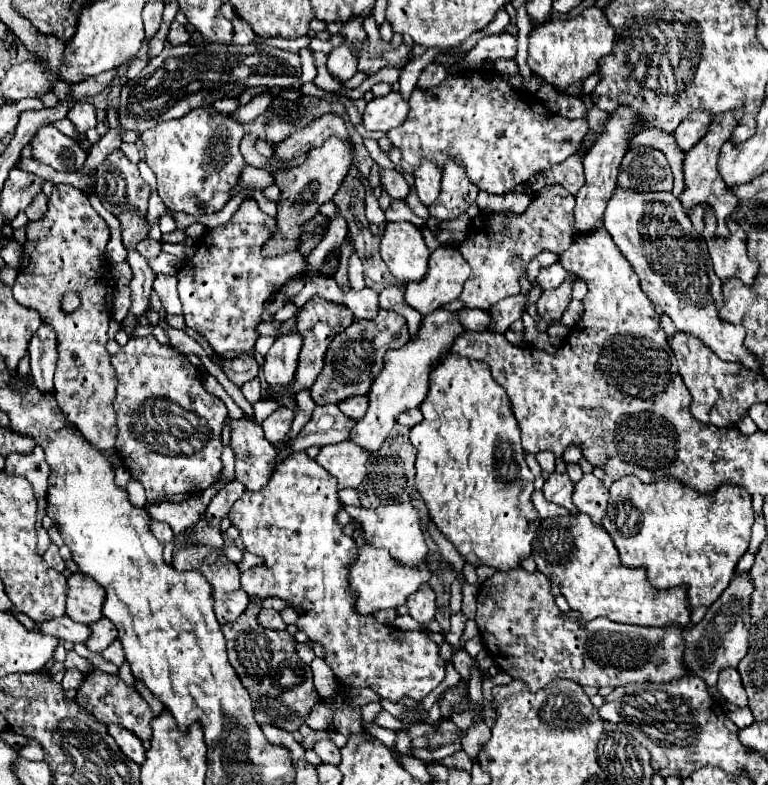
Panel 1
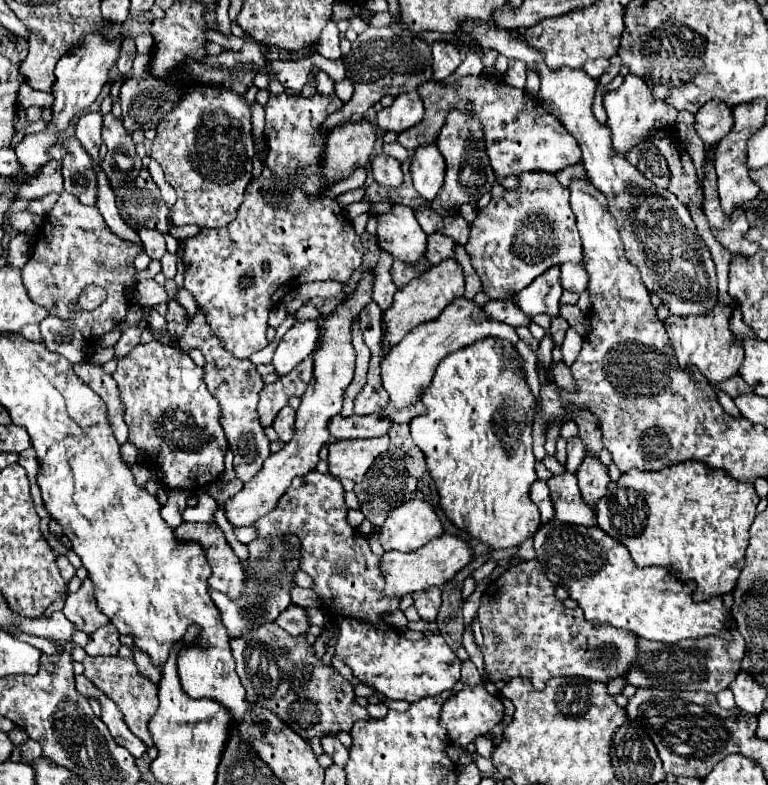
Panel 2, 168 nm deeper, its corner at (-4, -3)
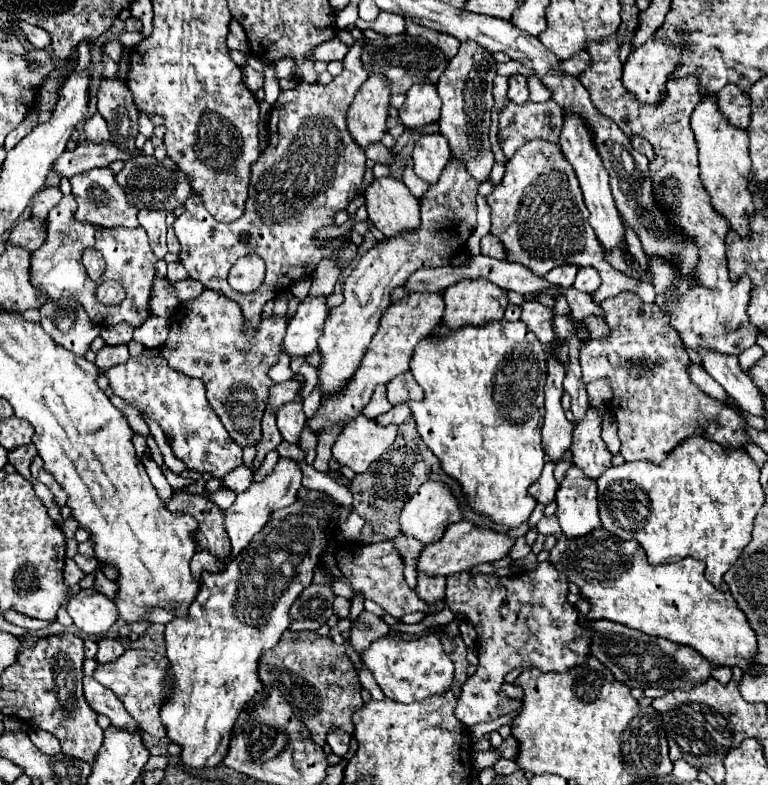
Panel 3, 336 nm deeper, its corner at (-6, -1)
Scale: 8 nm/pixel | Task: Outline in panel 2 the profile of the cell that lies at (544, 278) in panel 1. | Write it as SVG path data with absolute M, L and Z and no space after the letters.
M566 262L562 266L562 288L570 292L584 292L586 290L586 270L582 270L582 264Z

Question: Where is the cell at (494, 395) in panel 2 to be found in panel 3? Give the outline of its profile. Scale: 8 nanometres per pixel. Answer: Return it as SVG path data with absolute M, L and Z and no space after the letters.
M500 320L480 328L466 326L456 332L438 328L432 338L424 338L416 346L410 372L422 386L424 400L408 402L408 406L420 438L440 460L442 470L462 486L472 512L490 518L494 524L518 528L536 508L528 488L540 478L544 466L544 450L540 446L546 380L544 346L520 320Z

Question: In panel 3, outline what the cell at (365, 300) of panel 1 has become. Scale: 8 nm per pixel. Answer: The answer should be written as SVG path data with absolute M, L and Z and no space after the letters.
M462 280L460 286L448 286L444 290L444 302L446 310L442 316L442 324L448 330L460 330L464 326L484 326L488 322L498 322L504 316L504 310L508 306L506 290L496 288L496 284L488 280Z

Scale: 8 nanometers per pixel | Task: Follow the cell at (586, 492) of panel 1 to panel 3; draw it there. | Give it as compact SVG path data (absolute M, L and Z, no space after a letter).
M588 408L584 420L574 428L574 440L570 446L574 454L574 464L590 480L596 480L612 466L612 454L600 438L600 424L602 420L596 410Z

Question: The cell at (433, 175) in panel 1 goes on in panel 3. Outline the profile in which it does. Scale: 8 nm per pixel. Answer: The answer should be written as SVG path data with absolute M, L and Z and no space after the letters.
M424 134L414 146L414 172L428 184L436 184L448 164L448 142L440 134Z

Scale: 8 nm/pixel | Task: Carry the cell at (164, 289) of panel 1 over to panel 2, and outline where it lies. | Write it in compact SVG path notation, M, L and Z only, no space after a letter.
M166 252L164 256L162 256L162 272L164 272L164 276L166 278L174 278L176 276L176 264L178 264L178 256L176 254L172 254L172 252Z

